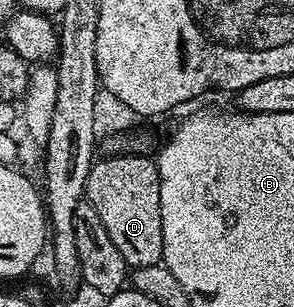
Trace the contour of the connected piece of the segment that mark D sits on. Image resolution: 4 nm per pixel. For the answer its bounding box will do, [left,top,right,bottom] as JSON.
[85,154,164,269]

